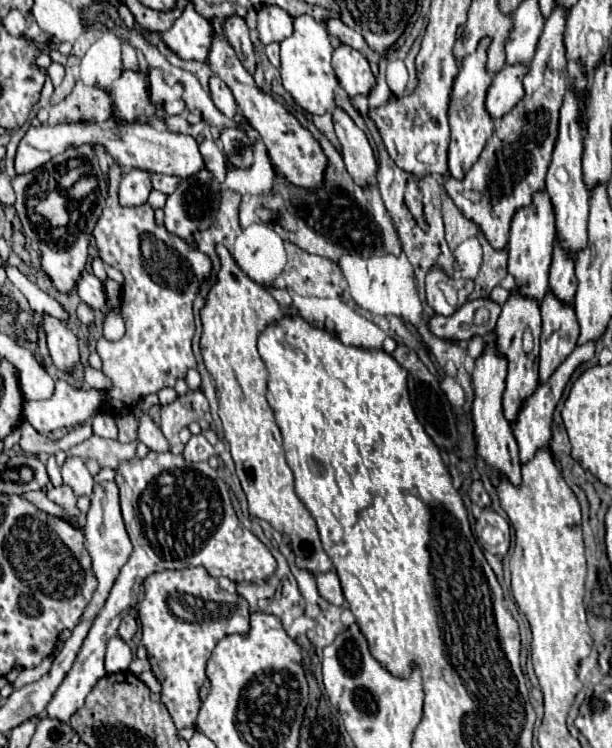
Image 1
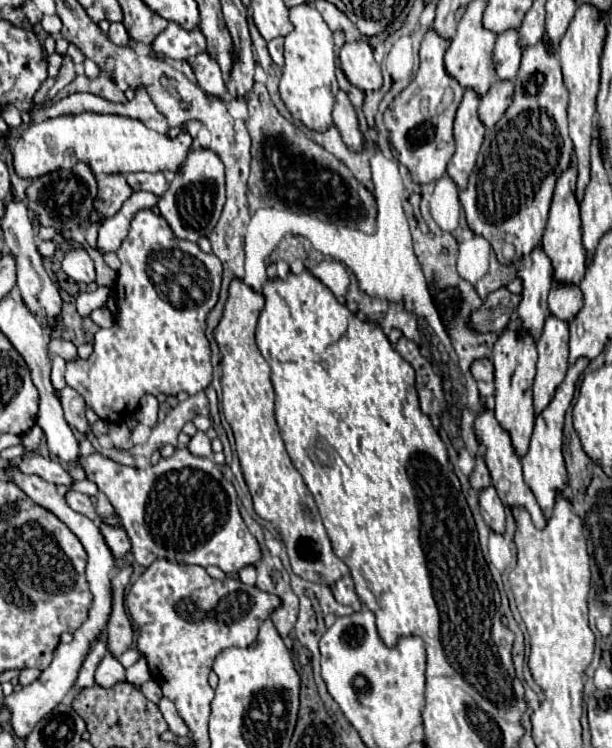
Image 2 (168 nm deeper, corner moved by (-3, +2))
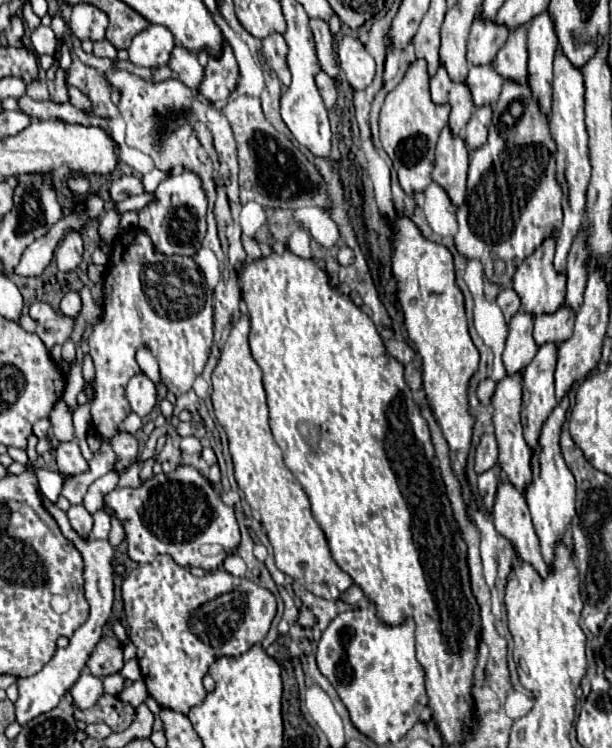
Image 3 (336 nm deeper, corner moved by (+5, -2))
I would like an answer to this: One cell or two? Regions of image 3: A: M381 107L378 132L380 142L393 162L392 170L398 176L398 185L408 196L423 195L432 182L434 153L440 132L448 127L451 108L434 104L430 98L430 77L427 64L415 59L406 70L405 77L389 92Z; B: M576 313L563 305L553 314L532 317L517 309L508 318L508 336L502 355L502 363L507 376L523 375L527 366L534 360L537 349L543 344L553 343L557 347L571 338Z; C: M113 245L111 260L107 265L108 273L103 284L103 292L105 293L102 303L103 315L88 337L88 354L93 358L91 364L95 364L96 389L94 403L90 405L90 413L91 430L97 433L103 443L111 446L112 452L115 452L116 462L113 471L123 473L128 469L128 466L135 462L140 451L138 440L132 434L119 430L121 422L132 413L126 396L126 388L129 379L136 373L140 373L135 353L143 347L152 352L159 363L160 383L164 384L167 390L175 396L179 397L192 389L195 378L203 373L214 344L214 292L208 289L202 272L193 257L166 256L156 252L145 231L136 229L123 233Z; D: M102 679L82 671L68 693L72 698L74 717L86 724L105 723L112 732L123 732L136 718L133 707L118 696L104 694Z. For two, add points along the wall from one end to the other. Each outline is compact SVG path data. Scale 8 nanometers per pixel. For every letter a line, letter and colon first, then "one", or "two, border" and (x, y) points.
A: one
B: two, border (534, 317), (531, 335), (537, 347)
C: one
D: two, border (103, 692), (94, 704), (85, 710), (74, 709)

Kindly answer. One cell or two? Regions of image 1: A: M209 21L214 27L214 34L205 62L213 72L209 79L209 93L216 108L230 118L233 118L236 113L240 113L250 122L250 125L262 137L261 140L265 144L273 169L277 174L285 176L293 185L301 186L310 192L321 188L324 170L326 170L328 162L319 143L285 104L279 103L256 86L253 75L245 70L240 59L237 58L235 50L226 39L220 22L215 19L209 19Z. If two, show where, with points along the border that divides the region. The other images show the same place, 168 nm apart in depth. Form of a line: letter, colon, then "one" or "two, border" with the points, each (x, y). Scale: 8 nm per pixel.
A: two, border (213, 75), (218, 76), (227, 86), (235, 99), (239, 112)

